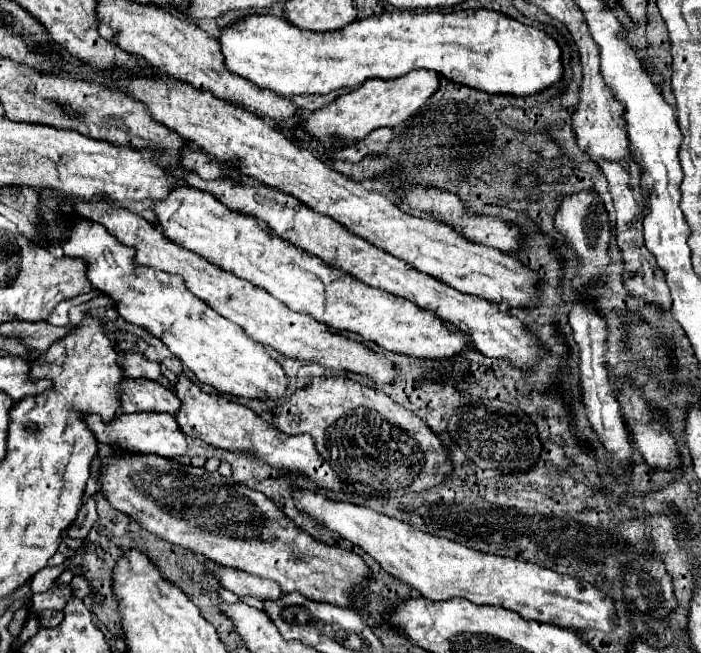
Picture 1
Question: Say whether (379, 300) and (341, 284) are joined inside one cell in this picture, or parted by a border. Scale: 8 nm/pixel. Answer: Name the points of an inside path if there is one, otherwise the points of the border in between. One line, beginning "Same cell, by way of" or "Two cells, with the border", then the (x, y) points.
Same cell, by way of (353, 298)

